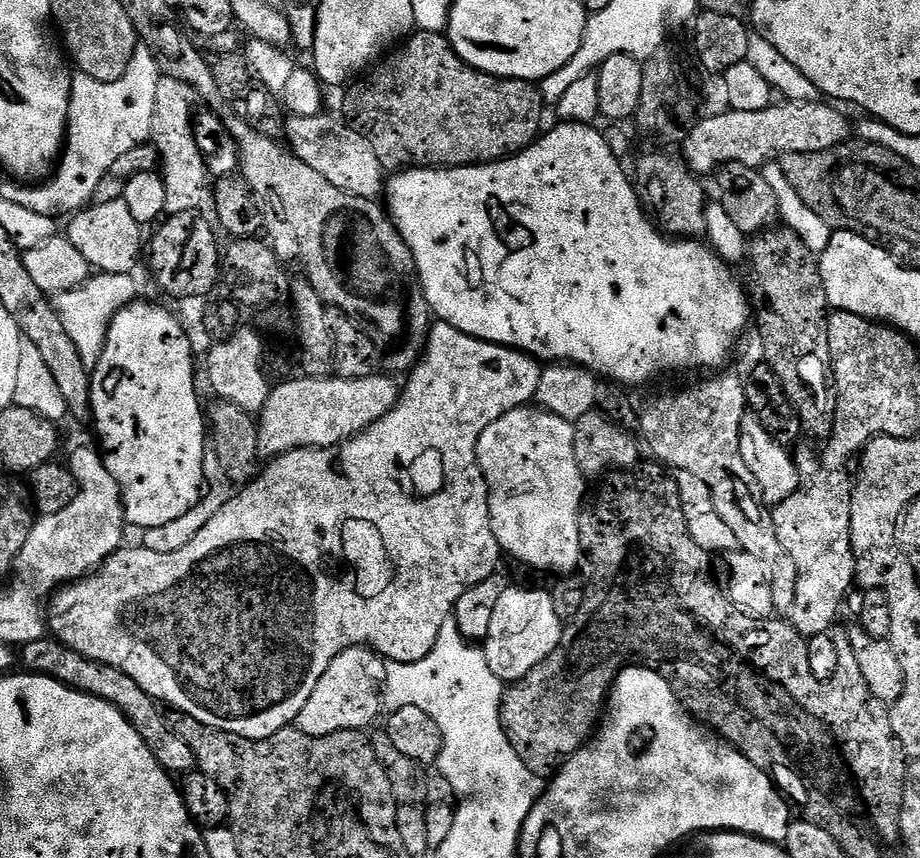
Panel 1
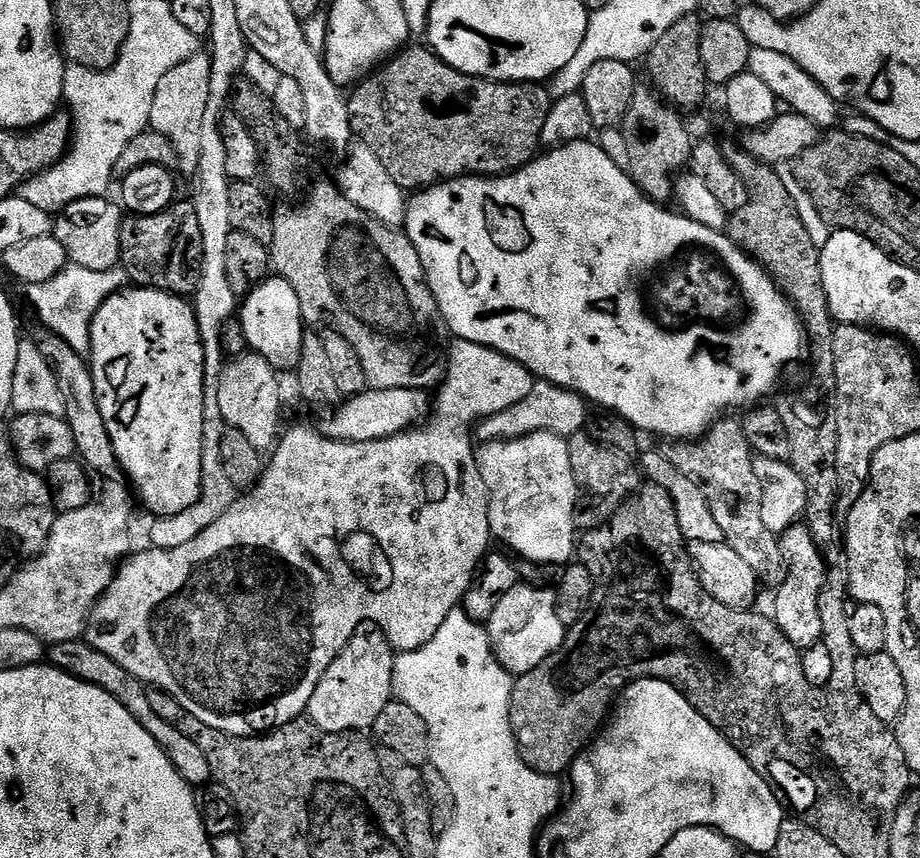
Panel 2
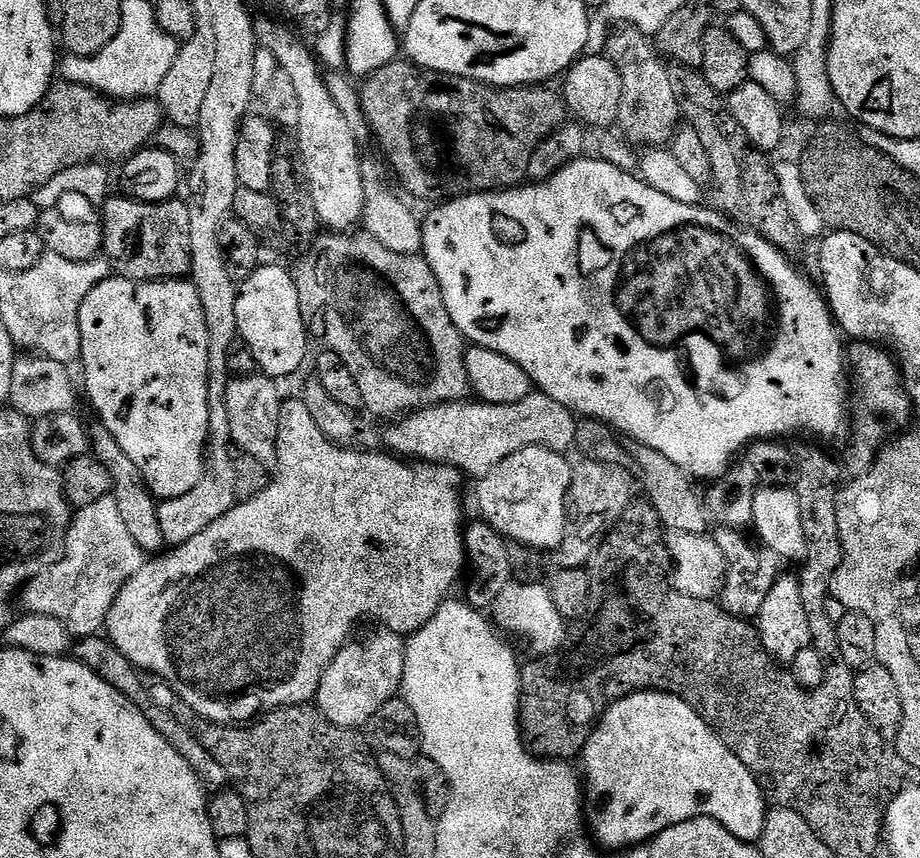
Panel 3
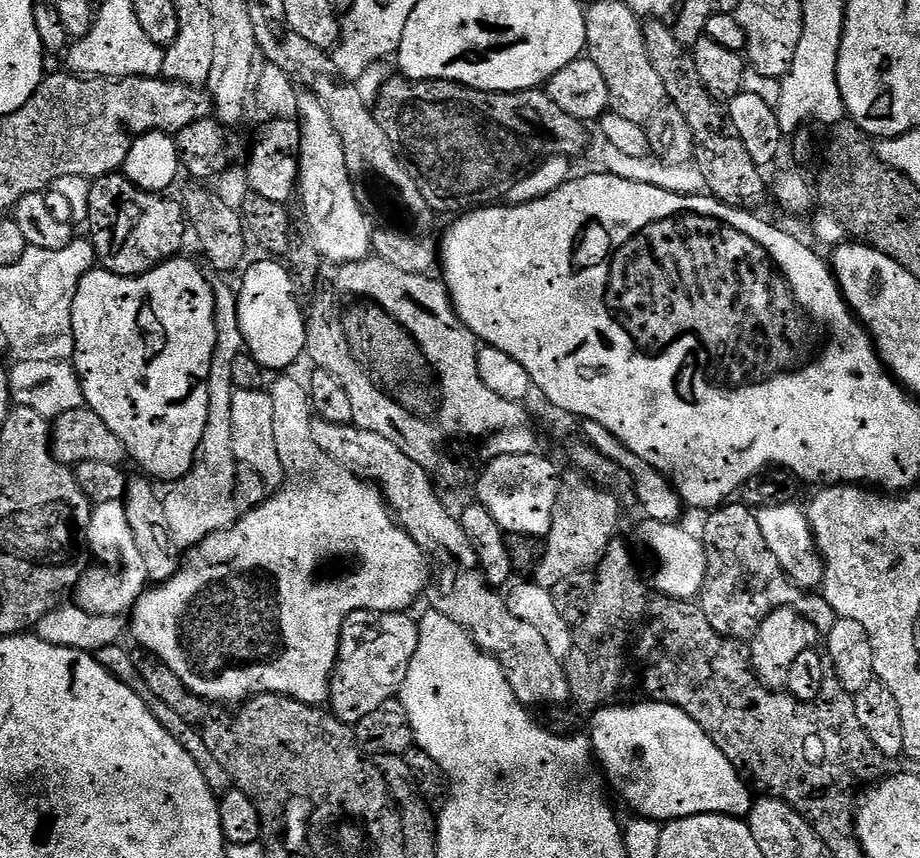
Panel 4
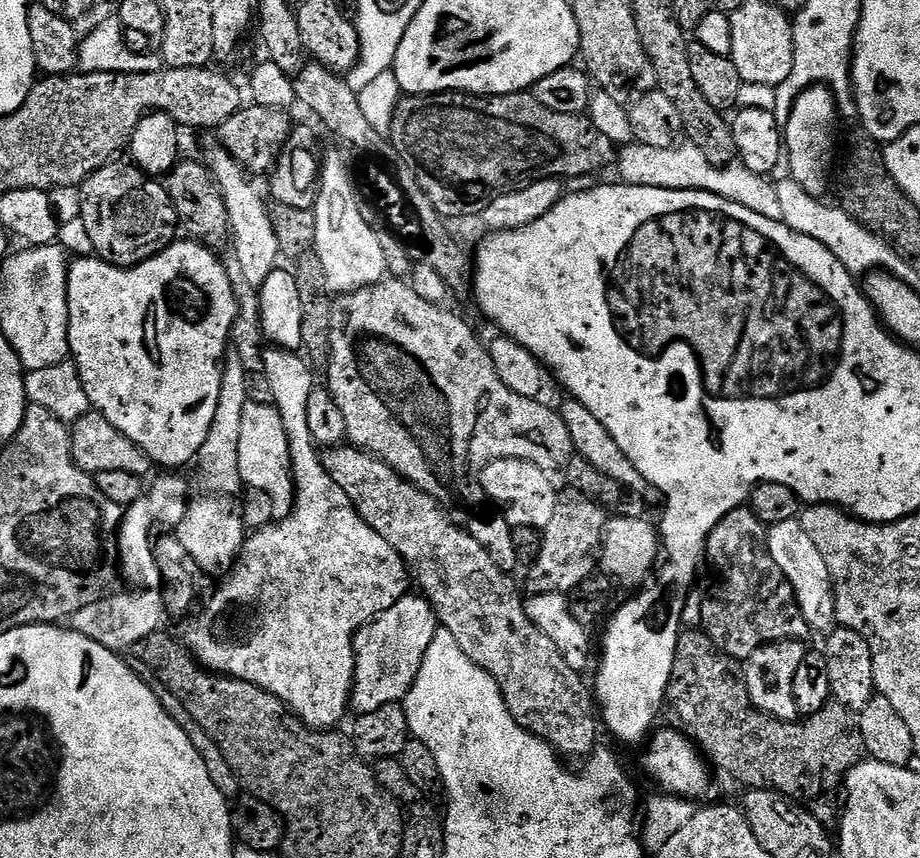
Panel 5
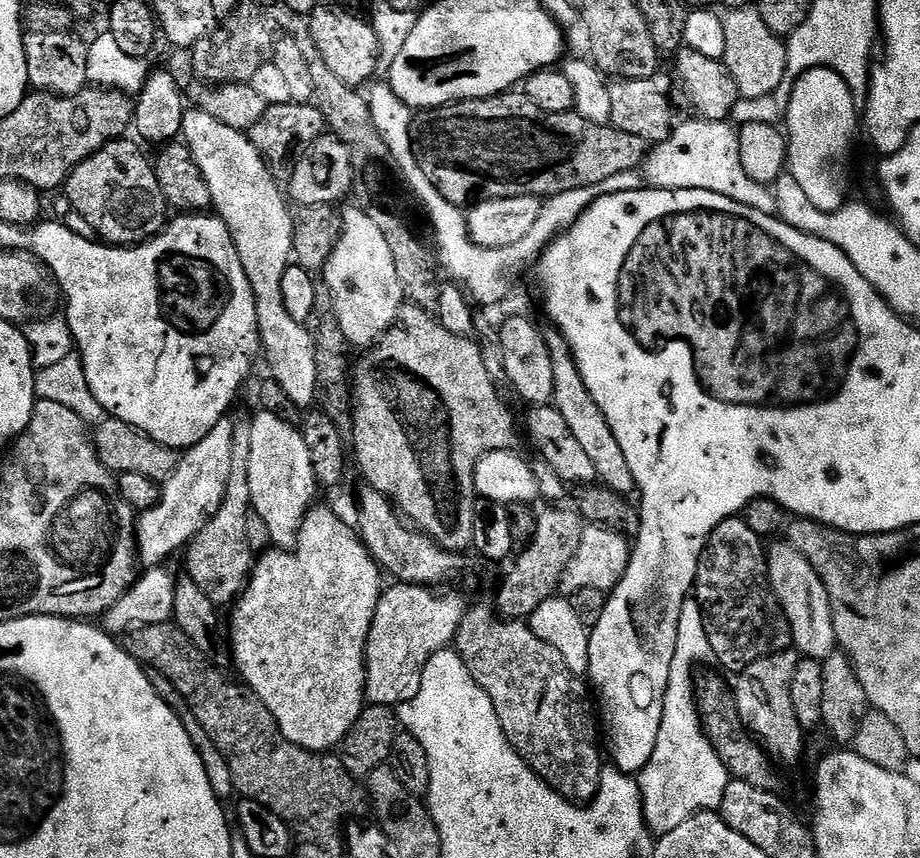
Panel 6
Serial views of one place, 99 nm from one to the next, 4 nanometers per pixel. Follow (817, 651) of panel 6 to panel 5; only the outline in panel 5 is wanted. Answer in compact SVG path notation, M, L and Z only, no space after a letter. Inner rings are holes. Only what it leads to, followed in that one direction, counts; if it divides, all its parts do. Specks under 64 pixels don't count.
M799 519L790 522L778 522L768 528L768 549L778 562L780 569L786 574L790 586L796 595L796 607L800 609L800 616L807 622L813 633L828 634L837 627L836 593L830 574L830 566L826 566L826 558L818 546L814 546L810 534L802 530Z

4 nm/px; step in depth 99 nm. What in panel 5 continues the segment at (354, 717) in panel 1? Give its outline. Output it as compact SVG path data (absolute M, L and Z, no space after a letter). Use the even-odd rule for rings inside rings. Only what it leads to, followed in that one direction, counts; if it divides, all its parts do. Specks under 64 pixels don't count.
M406 594L390 610L379 612L356 633L354 654L356 655L356 669L352 679L352 698L350 708L356 714L370 714L370 710L379 710L381 706L390 706L404 701L406 694L414 686L418 678L418 670L422 670L422 658L426 650L430 650L430 642L434 642L434 634L438 631L436 613L428 605L423 595Z

